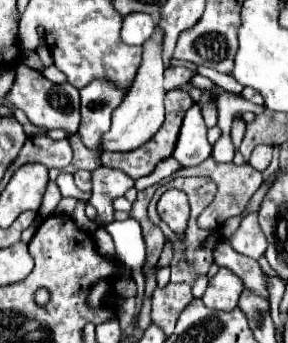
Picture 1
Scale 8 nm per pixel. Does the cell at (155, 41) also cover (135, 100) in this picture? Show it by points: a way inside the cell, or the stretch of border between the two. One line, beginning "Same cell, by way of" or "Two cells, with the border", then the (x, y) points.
Same cell, by way of (145, 72)

